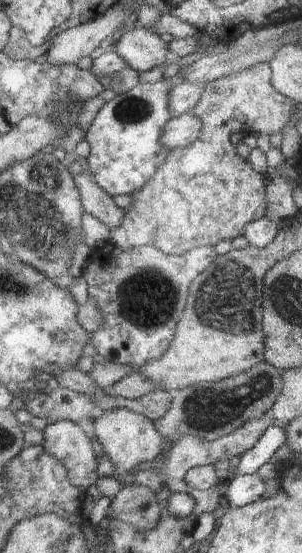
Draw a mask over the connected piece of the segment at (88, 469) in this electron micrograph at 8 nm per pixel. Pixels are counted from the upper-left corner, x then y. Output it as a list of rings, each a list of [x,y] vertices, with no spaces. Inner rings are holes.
[[[70,420],[49,422],[43,433],[42,449],[64,465],[70,483],[85,493],[99,478],[98,457],[90,439],[77,423]]]

